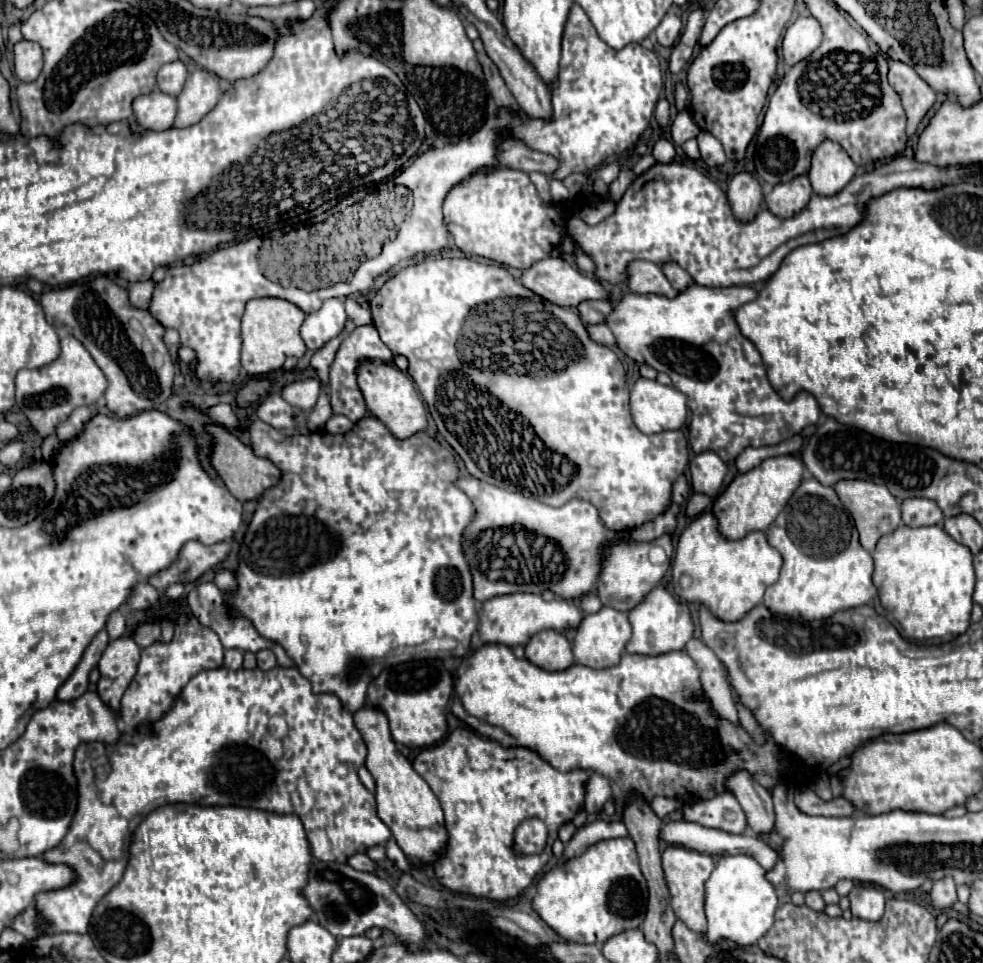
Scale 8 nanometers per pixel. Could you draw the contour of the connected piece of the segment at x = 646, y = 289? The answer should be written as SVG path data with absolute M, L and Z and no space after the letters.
M630 261L626 267L628 287L634 293L656 293L674 297L678 291L668 283L662 269L650 261Z

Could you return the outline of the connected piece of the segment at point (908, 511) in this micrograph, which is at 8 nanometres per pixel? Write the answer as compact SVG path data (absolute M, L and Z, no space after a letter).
M904 499L902 501L902 521L908 527L936 525L942 521L940 507L930 499Z

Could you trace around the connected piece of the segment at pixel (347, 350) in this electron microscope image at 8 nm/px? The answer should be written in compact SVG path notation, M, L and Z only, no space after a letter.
M374 323L354 327L346 335L342 345L338 347L336 359L334 359L332 367L330 367L330 403L332 403L332 411L338 413L338 415L348 417L352 423L360 421L366 415L366 403L364 403L364 397L362 397L362 393L358 389L358 383L356 383L356 365L364 357L374 359L374 361L392 361L394 359L392 351L380 341Z

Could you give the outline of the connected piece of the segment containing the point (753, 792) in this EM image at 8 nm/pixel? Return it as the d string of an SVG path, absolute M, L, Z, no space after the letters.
M740 771L734 777L728 777L726 787L734 793L734 797L740 801L748 825L756 835L768 835L774 831L774 807L772 807L772 795L758 785L748 773Z

